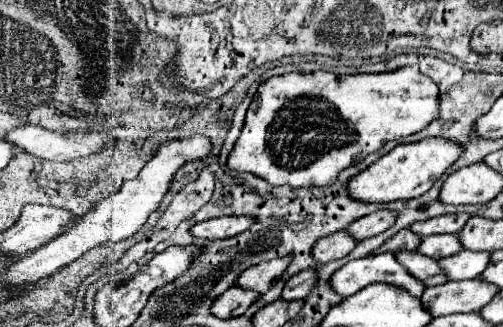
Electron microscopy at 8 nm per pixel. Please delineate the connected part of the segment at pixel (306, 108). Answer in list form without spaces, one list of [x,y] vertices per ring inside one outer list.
[[[403,66],[403,68],[397,68],[393,72],[383,72],[383,74],[341,74],[341,76],[335,76],[331,72],[289,72],[289,74],[281,74],[281,76],[273,76],[269,78],[267,82],[263,82],[247,110],[247,118],[245,118],[245,126],[243,126],[243,132],[227,160],[227,166],[231,170],[239,170],[239,172],[251,172],[255,176],[261,176],[265,178],[271,186],[283,186],[283,184],[289,184],[291,188],[309,188],[309,186],[325,186],[329,182],[335,182],[339,172],[353,166],[353,164],[359,164],[363,162],[363,158],[371,152],[377,152],[385,142],[389,140],[401,140],[413,132],[419,132],[423,130],[431,120],[435,120],[439,116],[439,88],[437,84],[421,74],[419,66]]]

